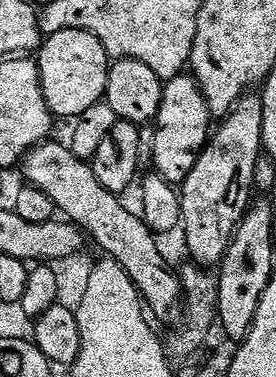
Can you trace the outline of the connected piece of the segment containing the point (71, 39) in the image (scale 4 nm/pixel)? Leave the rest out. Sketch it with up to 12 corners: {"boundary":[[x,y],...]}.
{"boundary":[[67,30],[38,50],[57,119],[105,101],[110,59],[90,32]]}

